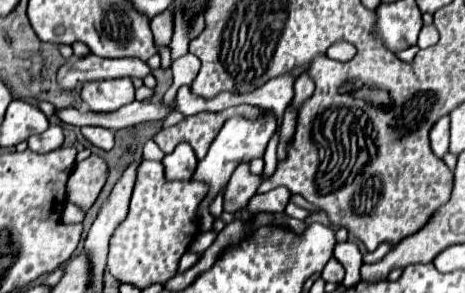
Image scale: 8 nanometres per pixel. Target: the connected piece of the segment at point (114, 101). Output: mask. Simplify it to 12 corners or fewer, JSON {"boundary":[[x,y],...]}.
{"boundary":[[130,79],[92,81],[82,101],[110,113],[134,101]]}

